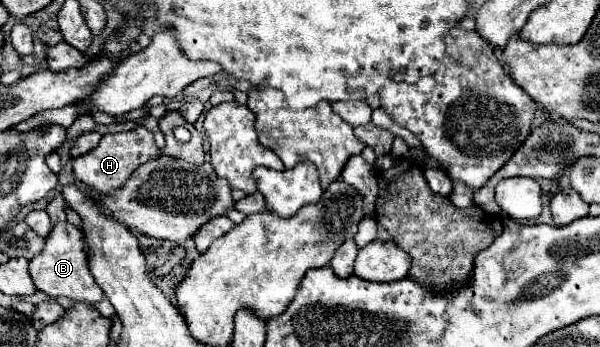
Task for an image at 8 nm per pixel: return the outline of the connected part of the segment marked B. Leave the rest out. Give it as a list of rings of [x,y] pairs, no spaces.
[[[62,221],[52,227],[52,231],[46,237],[46,245],[42,253],[30,259],[28,265],[30,277],[38,291],[50,295],[50,297],[68,297],[72,301],[86,301],[86,303],[98,303],[104,293],[94,281],[90,269],[88,269],[88,255],[86,255],[86,241],[84,233],[76,229],[72,223]]]

